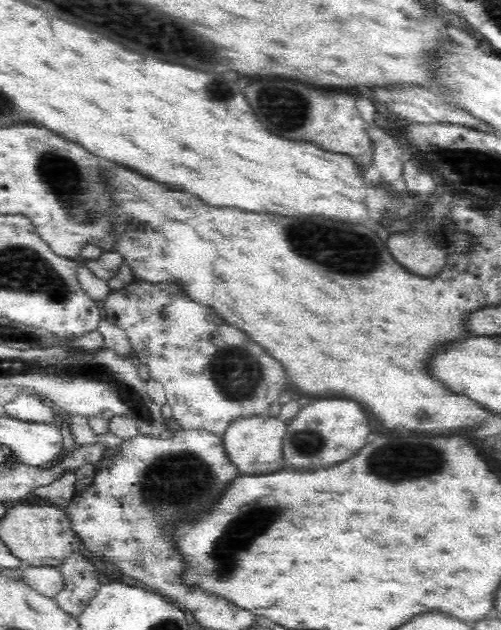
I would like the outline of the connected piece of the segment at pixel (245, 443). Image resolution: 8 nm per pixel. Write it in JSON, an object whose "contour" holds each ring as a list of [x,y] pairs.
{"contour":[[[268,413],[242,415],[228,423],[221,436],[222,446],[239,473],[270,473],[282,467],[282,439],[287,422],[278,417],[270,417]]]}

